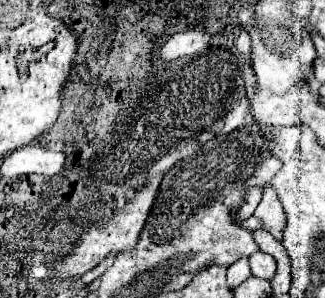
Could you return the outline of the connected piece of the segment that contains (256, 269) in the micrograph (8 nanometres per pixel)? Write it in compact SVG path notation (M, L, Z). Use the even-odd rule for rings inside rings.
M258 251L250 257L250 269L256 277L272 281L274 275L276 275L276 259L272 255L266 255L266 253Z

